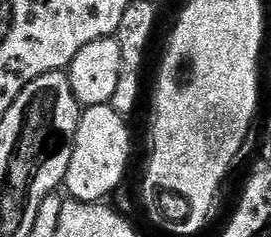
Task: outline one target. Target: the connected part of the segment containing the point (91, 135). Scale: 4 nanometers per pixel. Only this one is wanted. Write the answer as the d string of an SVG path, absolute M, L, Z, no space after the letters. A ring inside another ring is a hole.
M110 104L86 107L80 112L73 159L69 159L65 182L66 192L74 200L102 202L122 183L131 161L131 129L127 124L128 118L121 116Z

